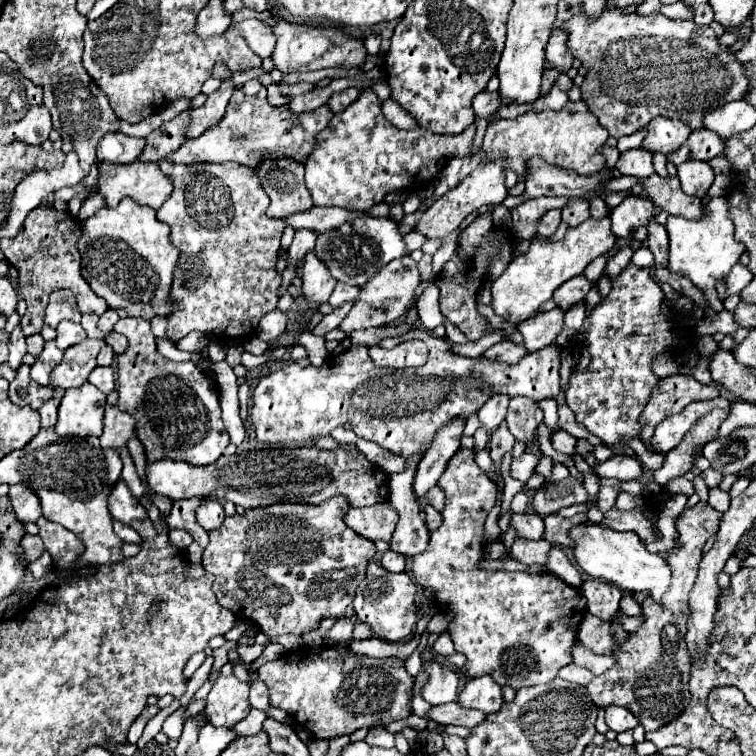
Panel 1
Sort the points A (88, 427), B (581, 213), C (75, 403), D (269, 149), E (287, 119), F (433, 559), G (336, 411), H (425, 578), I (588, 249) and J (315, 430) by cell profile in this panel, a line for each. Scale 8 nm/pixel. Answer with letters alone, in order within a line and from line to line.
A C
B
D E
F H
G J
I

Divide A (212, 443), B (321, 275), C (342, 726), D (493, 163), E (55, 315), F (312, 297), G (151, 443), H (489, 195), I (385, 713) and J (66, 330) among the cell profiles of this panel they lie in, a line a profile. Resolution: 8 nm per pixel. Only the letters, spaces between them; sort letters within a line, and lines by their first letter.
A G
B F
C I
D H
E
J

